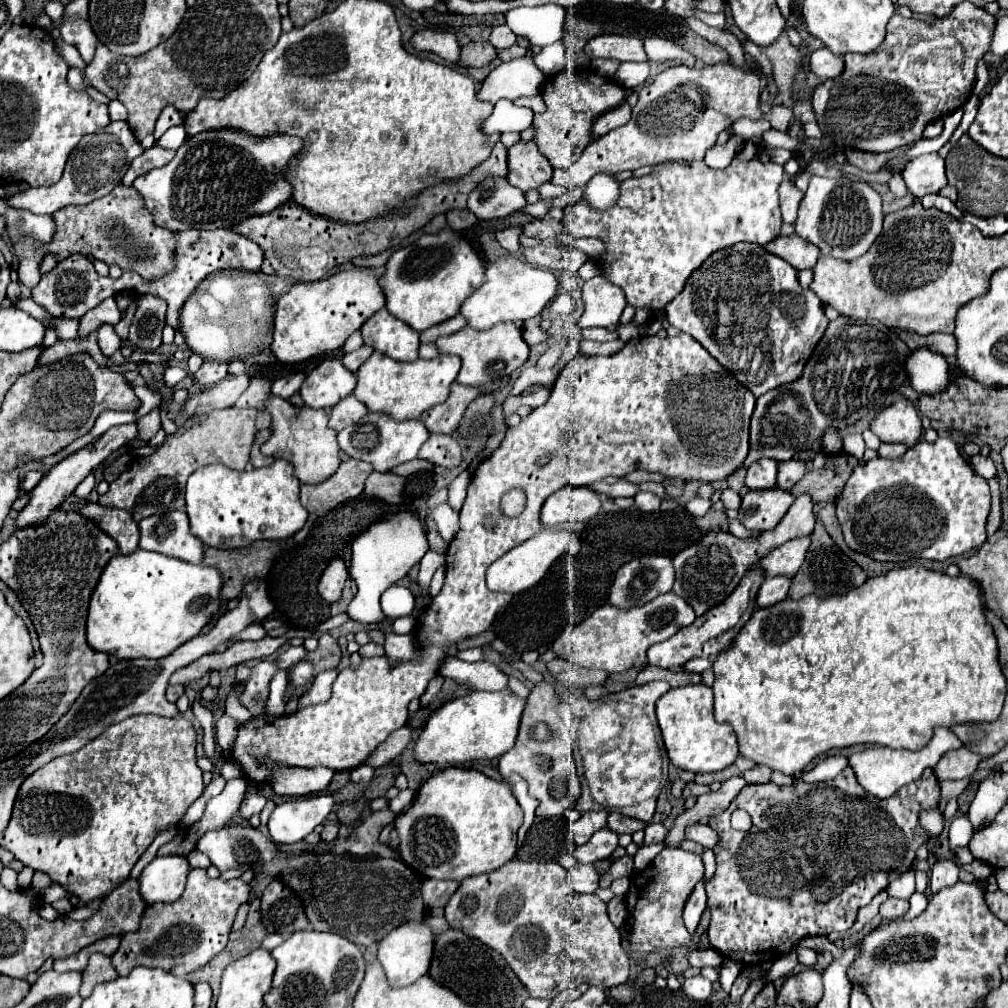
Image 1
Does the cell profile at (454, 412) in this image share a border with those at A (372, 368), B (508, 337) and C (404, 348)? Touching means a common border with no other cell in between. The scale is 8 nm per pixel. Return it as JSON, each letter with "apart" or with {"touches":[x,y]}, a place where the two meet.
{"A":{"touches":[439,402]},"B":{"touches":[467,385]},"C":"apart"}

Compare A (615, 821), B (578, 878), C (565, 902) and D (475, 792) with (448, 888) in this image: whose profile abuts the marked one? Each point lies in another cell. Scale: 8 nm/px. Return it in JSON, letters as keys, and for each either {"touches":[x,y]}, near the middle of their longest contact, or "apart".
{"A":"apart","B":"apart","C":{"touches":[452,894]},"D":{"touches":[442,879]}}

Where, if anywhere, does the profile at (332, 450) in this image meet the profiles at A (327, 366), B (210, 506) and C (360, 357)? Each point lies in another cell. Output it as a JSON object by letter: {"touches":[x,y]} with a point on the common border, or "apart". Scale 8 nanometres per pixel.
{"A":{"touches":[317,408]},"B":{"touches":[293,468]},"C":"apart"}

